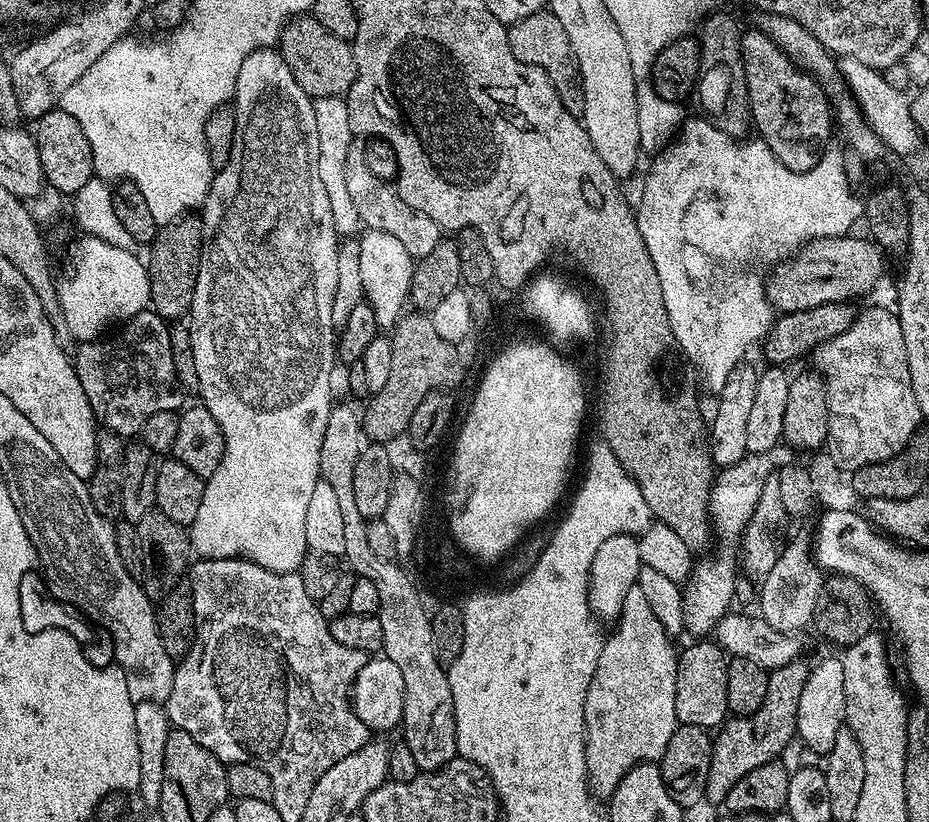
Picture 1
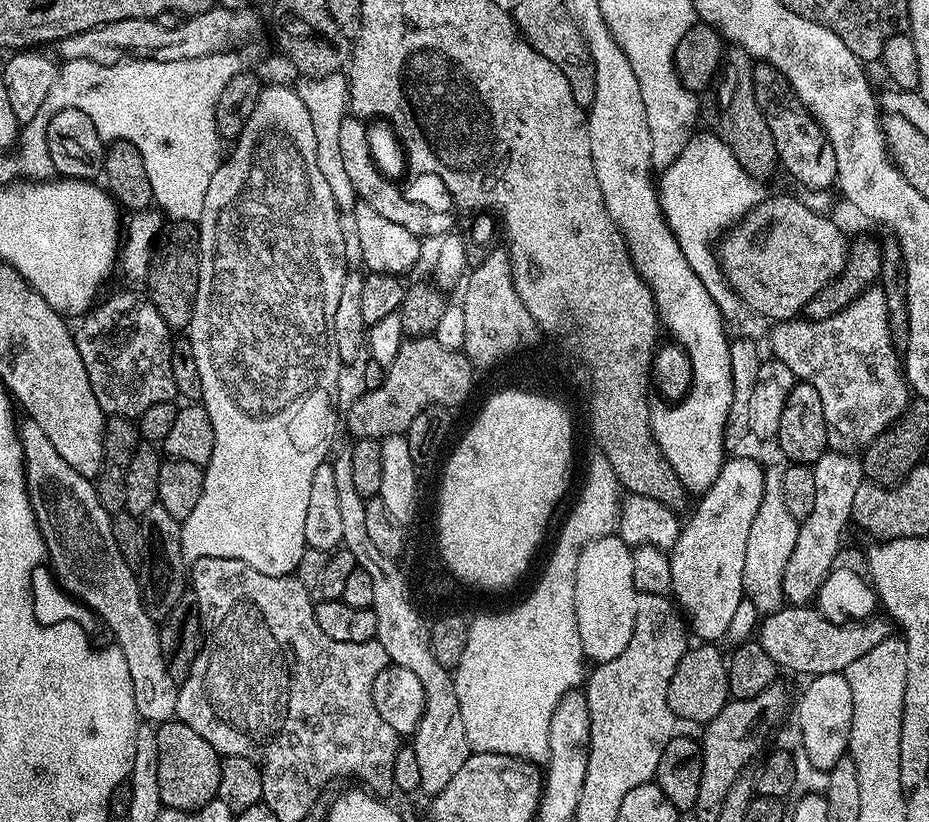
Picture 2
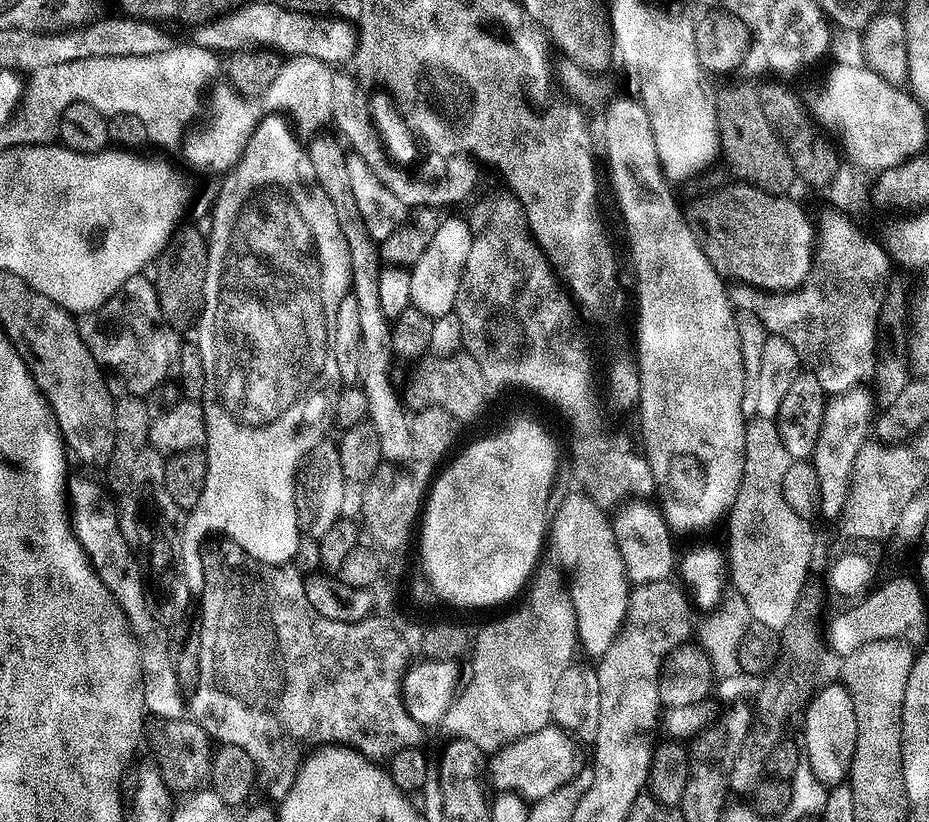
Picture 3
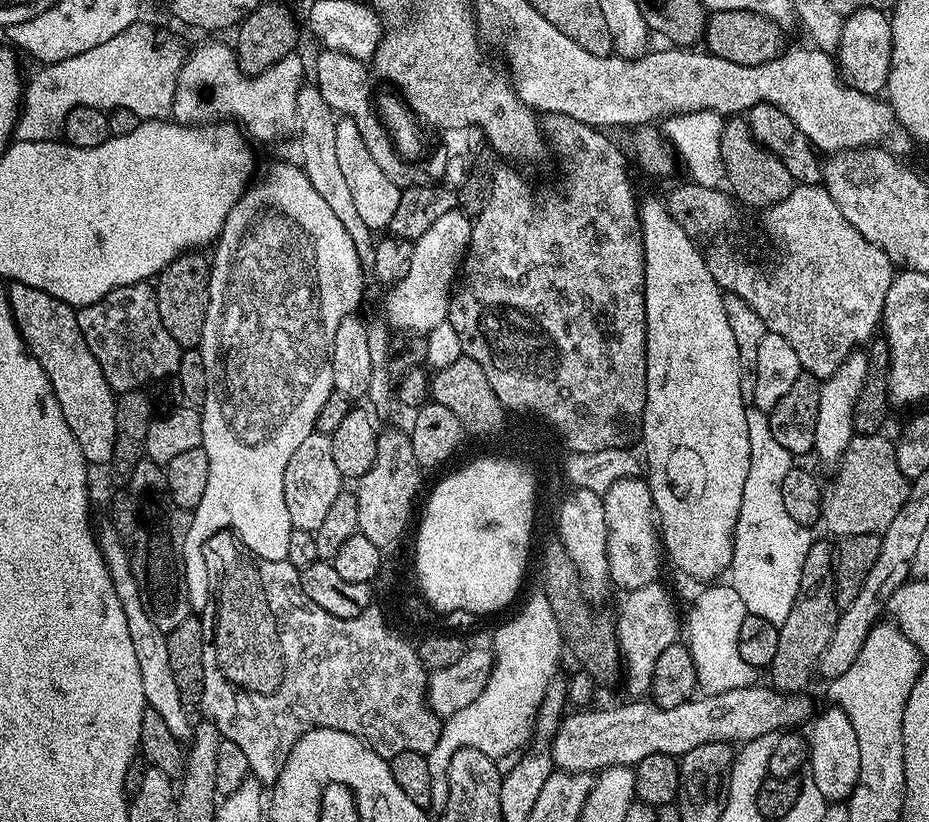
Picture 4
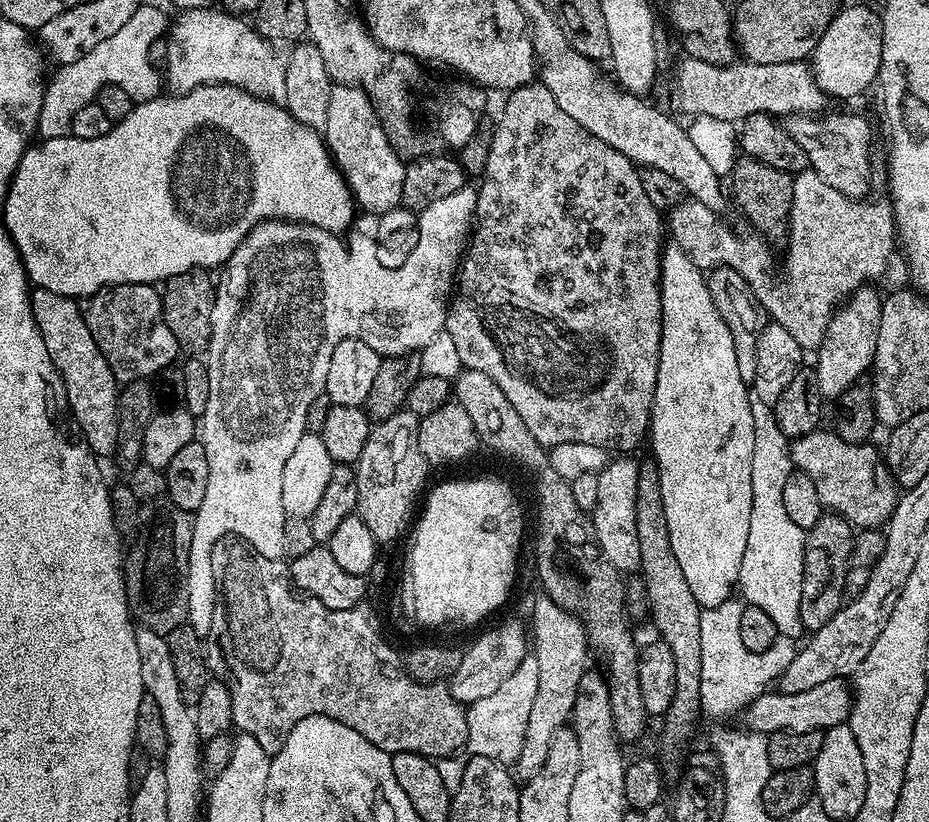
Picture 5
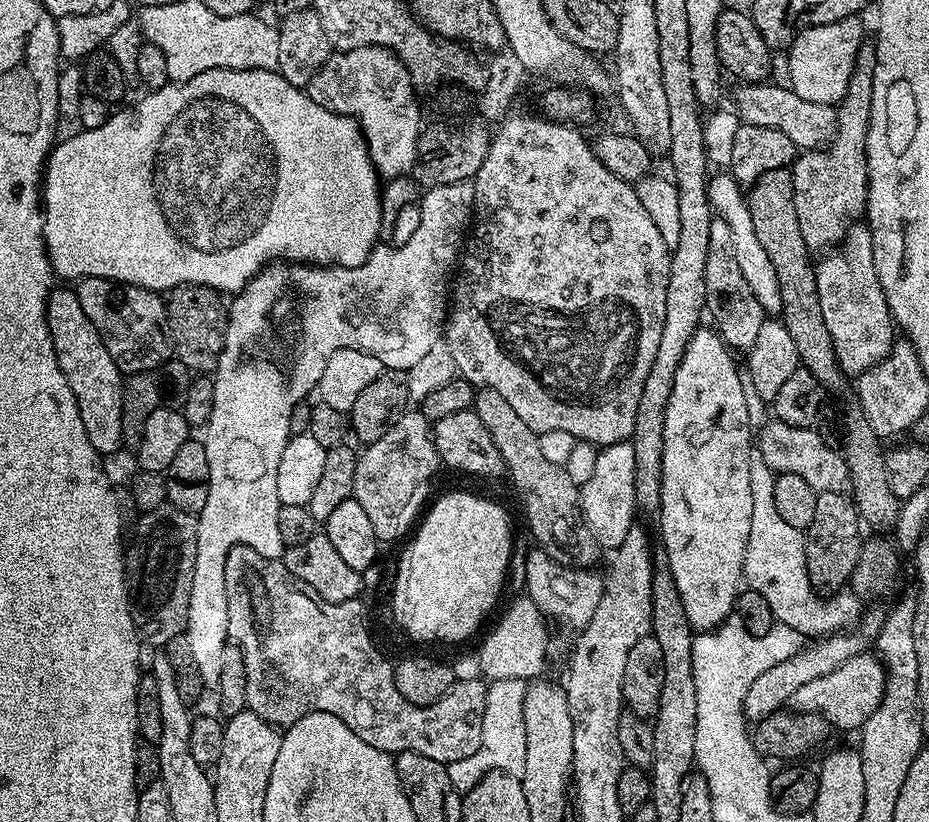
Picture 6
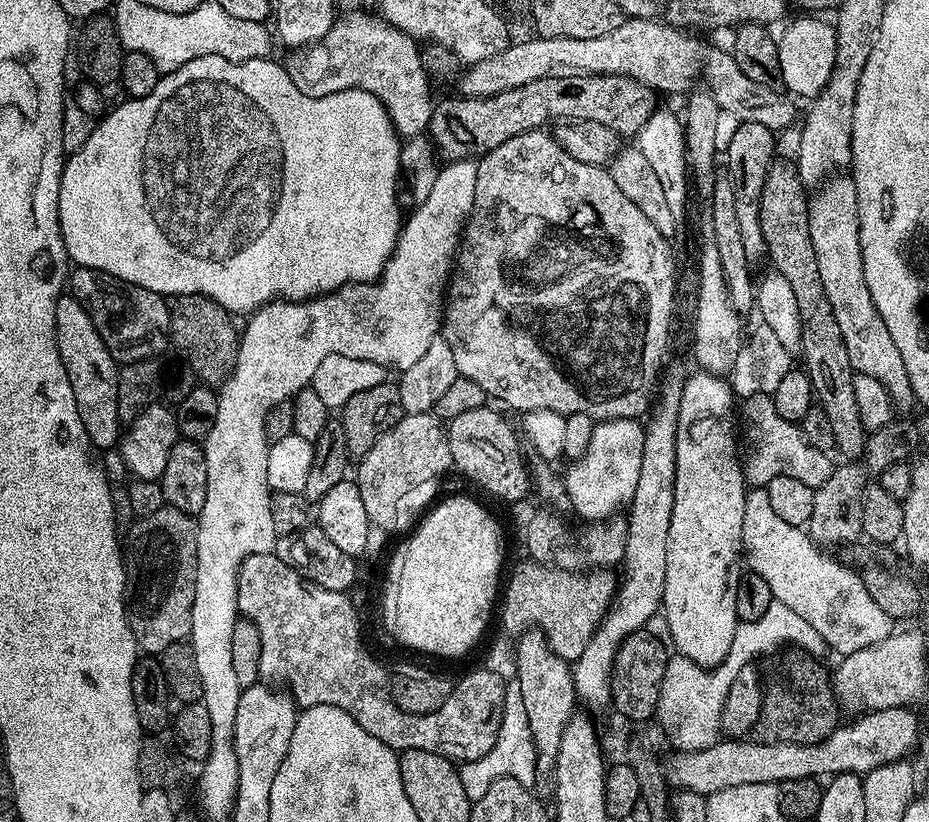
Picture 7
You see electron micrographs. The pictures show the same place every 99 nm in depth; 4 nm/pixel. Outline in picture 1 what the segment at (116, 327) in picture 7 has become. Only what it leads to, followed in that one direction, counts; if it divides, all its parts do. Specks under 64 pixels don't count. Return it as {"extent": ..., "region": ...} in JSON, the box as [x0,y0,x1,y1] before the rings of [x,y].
{"extent":[74,310,182,438],"region":[[[145,310],[127,321],[113,340],[89,340],[74,352],[78,382],[86,390],[86,398],[101,429],[121,438],[132,438],[143,433],[146,418],[162,410],[175,412],[181,407],[182,389],[170,354],[169,327],[169,321],[163,316]]]}

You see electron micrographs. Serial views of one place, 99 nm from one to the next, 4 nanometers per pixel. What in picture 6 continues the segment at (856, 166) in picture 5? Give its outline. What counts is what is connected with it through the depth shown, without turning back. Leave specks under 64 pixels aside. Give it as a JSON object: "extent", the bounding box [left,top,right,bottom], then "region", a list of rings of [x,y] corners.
{"extent":[734,83,836,150],"region":[[[741,83],[739,85],[734,111],[741,121],[754,126],[770,126],[770,130],[782,130],[782,134],[786,134],[786,138],[790,138],[790,142],[794,142],[800,150],[819,150],[831,144],[836,136],[836,108],[831,104],[819,105],[818,102],[808,102],[783,83],[782,85],[772,83]]]}

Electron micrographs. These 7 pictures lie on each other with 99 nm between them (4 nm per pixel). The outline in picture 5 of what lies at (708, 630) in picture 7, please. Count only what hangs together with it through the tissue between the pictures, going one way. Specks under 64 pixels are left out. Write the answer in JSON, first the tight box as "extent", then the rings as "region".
{"extent":[650,242,754,609],"region":[[[668,242],[663,245],[660,254],[660,297],[662,298],[662,338],[660,339],[660,357],[658,358],[658,378],[654,386],[652,399],[652,418],[650,421],[651,459],[658,466],[658,478],[662,482],[662,502],[666,506],[666,522],[670,529],[670,547],[678,558],[682,574],[694,598],[701,609],[713,608],[726,602],[737,591],[742,570],[742,554],[746,554],[746,538],[750,534],[750,506],[752,505],[752,487],[750,486],[750,465],[754,458],[754,414],[750,414],[749,385],[742,382],[738,374],[738,362],[734,355],[734,338],[722,322],[722,314],[714,307],[714,298],[710,298],[708,281],[702,269],[692,261],[678,245]]]}

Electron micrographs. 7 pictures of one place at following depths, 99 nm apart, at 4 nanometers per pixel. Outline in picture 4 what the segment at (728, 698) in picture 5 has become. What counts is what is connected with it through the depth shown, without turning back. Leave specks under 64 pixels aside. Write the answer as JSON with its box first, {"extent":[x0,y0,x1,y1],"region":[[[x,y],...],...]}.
{"extent":[686,582,754,696],"region":[[[712,582],[705,588],[689,606],[688,616],[686,612],[686,643],[694,658],[697,685],[710,696],[747,688],[753,683],[754,670],[738,654],[738,630],[746,615],[742,598],[728,582]]]}

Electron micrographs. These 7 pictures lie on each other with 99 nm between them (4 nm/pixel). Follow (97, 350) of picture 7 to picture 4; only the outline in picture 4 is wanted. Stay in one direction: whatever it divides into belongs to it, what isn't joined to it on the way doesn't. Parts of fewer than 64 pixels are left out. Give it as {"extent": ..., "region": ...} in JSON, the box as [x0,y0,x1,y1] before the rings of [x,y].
{"extent":[7,282,116,465],"region":[[[15,282],[7,285],[8,305],[16,323],[24,345],[28,347],[33,358],[37,360],[50,378],[54,394],[58,398],[58,406],[62,406],[62,414],[82,450],[85,461],[89,465],[107,465],[114,454],[114,438],[116,437],[116,396],[106,382],[106,374],[102,374],[102,366],[98,366],[98,358],[90,354],[90,346],[86,346],[86,338],[82,338],[82,330],[78,326],[77,309],[73,305],[62,302],[34,286],[26,286]]]}

